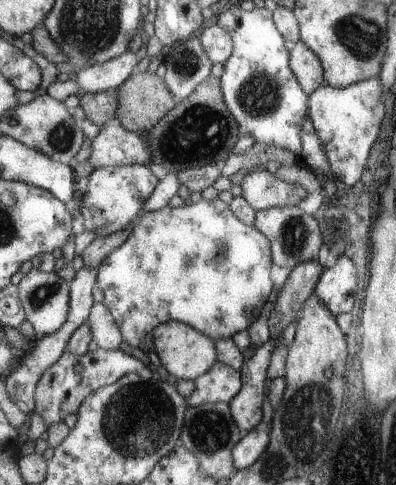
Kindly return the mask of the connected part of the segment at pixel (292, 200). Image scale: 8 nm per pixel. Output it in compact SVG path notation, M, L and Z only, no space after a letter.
M268 171L250 172L241 184L241 196L255 211L298 206L307 195L302 185L282 181Z

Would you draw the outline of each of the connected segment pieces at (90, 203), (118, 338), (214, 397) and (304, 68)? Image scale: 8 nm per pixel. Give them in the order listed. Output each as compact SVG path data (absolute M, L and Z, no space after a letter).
M139 164L96 169L89 181L88 190L81 204L85 230L97 232L102 237L126 230L130 224L133 224L143 210L144 203L159 184L150 167Z
M105 302L96 303L87 322L92 326L94 338L100 348L120 350L125 338L120 325L116 322L116 317Z
M217 361L195 380L194 394L186 399L188 407L216 402L230 402L243 388L242 372Z
M301 40L290 46L291 69L303 89L308 93L316 91L326 84L323 75L323 63L308 45Z

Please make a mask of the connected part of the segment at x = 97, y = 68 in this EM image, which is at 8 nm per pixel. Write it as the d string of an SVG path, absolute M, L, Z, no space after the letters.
M128 50L122 56L86 68L72 77L77 79L86 93L118 89L132 73L136 72L138 62L138 56Z

